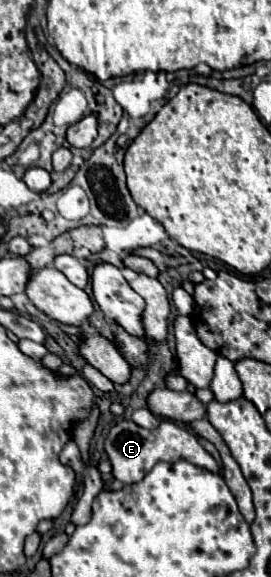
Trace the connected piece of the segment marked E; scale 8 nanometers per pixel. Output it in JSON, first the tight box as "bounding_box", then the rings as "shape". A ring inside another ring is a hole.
{"bounding_box":[105,418,219,484],"shape":[[[161,418],[159,426],[155,430],[145,430],[139,428],[137,424],[125,420],[119,422],[117,426],[111,428],[107,440],[105,440],[105,452],[113,464],[113,476],[125,484],[133,484],[139,482],[145,472],[149,472],[157,462],[165,460],[165,462],[177,462],[177,460],[185,460],[191,462],[199,468],[205,468],[209,472],[219,472],[219,464],[213,460],[213,456],[199,444],[199,438],[185,426],[179,426],[173,420],[165,420]]]}

